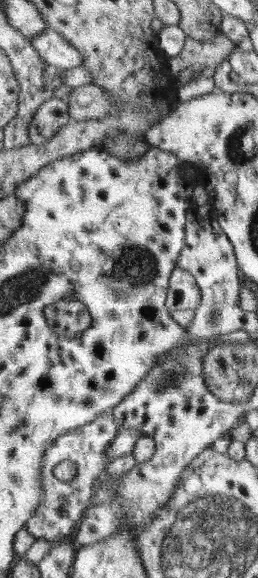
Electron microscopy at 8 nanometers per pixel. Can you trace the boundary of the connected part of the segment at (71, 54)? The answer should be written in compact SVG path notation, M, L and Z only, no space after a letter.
M51 27L31 41L47 64L65 69L73 69L73 67L83 65L81 50L69 43L59 31L51 29Z

